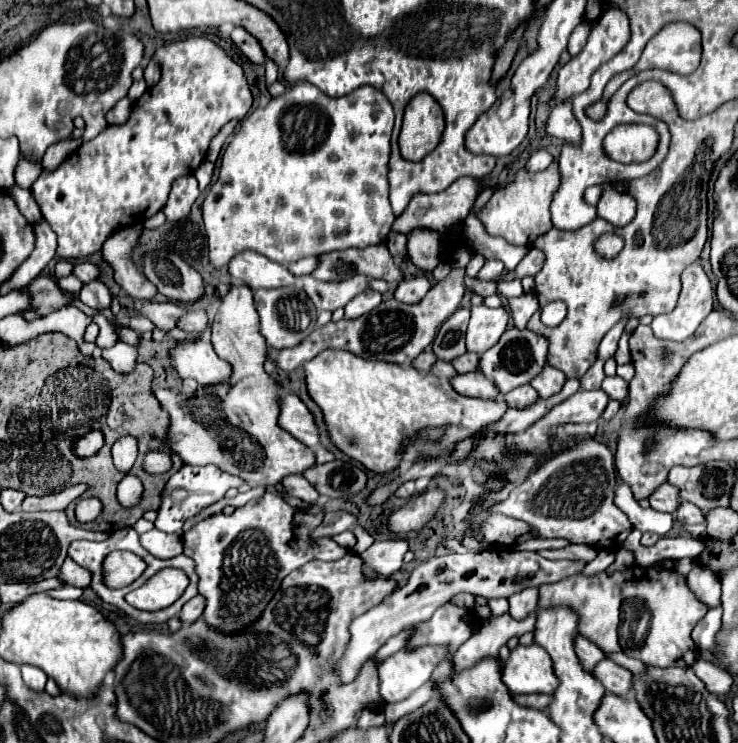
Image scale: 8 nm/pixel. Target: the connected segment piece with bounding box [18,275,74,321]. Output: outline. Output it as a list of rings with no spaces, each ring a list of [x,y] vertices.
[[[38,275],[34,281],[22,287],[22,291],[30,295],[30,311],[18,313],[26,321],[42,319],[74,301],[74,295],[68,291],[62,291],[50,275]]]

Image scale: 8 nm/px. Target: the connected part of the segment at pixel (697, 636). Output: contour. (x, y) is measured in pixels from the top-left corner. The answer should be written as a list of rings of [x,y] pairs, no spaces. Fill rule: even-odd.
[[[722,607],[710,609],[710,611],[706,613],[706,617],[694,627],[692,637],[694,637],[694,641],[696,641],[696,645],[698,645],[700,651],[708,651],[708,649],[714,647],[716,633],[718,633],[720,627],[722,627],[722,621],[720,621],[720,619],[722,619]]]

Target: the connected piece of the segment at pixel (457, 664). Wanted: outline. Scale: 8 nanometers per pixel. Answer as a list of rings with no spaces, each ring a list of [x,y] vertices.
[[[504,613],[500,617],[492,617],[488,623],[482,623],[482,629],[478,631],[478,635],[472,635],[454,653],[452,665],[456,673],[474,667],[478,661],[486,657],[498,657],[500,647],[506,645],[510,637],[520,637],[532,631],[534,623],[536,623],[536,613],[532,613],[522,621],[516,621]]]

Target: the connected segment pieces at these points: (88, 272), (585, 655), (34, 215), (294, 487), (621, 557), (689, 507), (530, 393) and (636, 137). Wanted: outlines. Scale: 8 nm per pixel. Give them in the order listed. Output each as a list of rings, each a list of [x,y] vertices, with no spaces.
[[[84,261],[84,263],[74,263],[72,273],[74,273],[74,277],[78,277],[82,283],[86,283],[86,281],[92,281],[94,277],[98,277],[98,267],[92,265],[92,263],[88,263],[88,261]]]
[[[576,637],[576,653],[578,653],[578,659],[582,661],[582,667],[588,671],[588,673],[592,673],[594,671],[594,667],[602,661],[602,659],[606,659],[606,653],[598,647],[598,645],[594,645],[592,641],[588,641],[586,637]]]
[[[12,185],[6,193],[16,201],[20,213],[30,223],[38,223],[42,219],[42,213],[40,213],[40,209],[38,209],[38,205],[36,205],[36,201],[34,201],[34,197],[32,197],[32,193],[28,189],[22,189],[20,185]]]
[[[298,475],[286,477],[286,481],[282,481],[282,483],[284,483],[284,487],[288,489],[288,493],[292,497],[298,497],[298,499],[302,499],[308,505],[316,505],[318,499],[320,499],[320,495],[316,493],[316,489],[304,477],[298,477]]]
[[[618,549],[618,551],[616,551],[616,561],[614,561],[614,565],[612,565],[608,571],[624,571],[624,569],[628,569],[628,567],[632,567],[632,565],[634,565],[632,553],[626,551],[626,549]]]
[[[682,501],[678,513],[676,513],[676,519],[682,521],[682,523],[704,523],[706,521],[706,515],[702,509],[698,509],[694,503],[686,503]]]
[[[522,385],[522,387],[518,387],[518,389],[504,395],[504,401],[510,407],[516,407],[516,409],[526,409],[526,407],[534,405],[538,399],[540,399],[538,391],[534,387],[530,387],[530,385]]]
[[[618,125],[604,137],[604,153],[618,163],[642,163],[648,161],[658,149],[658,133],[650,125]]]

